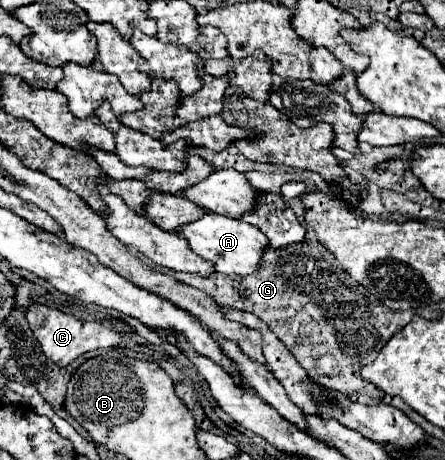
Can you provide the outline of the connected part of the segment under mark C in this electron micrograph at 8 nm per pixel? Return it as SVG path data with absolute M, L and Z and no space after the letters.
M44 304L28 306L26 318L28 318L28 324L30 324L34 336L38 338L38 342L42 346L42 352L58 366L70 364L72 360L76 360L84 352L92 352L98 348L112 348L112 346L118 346L118 342L120 342L118 332L102 326L100 322L84 322L84 320L78 320L70 314L56 310L56 308L44 306Z

